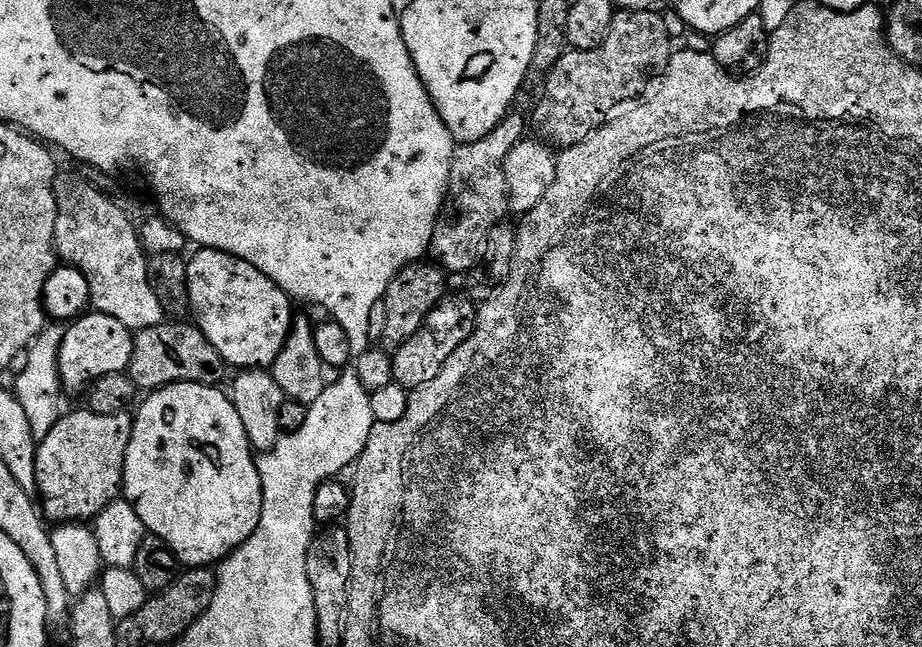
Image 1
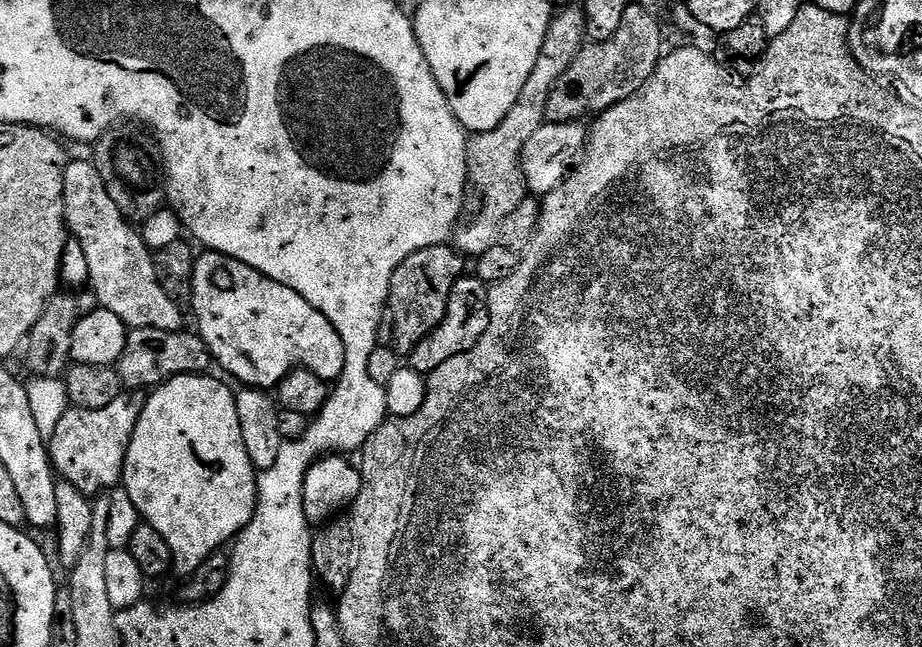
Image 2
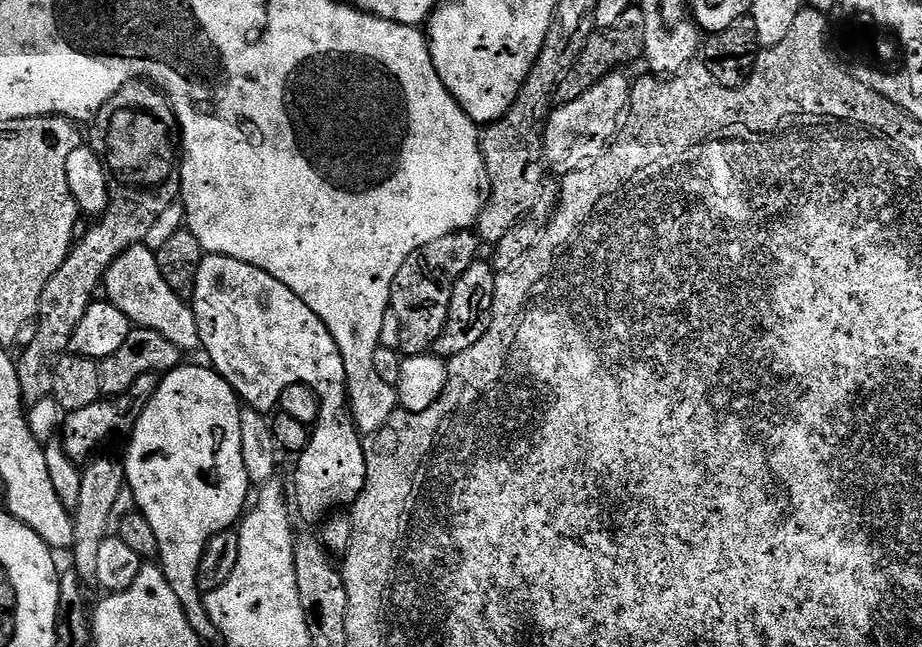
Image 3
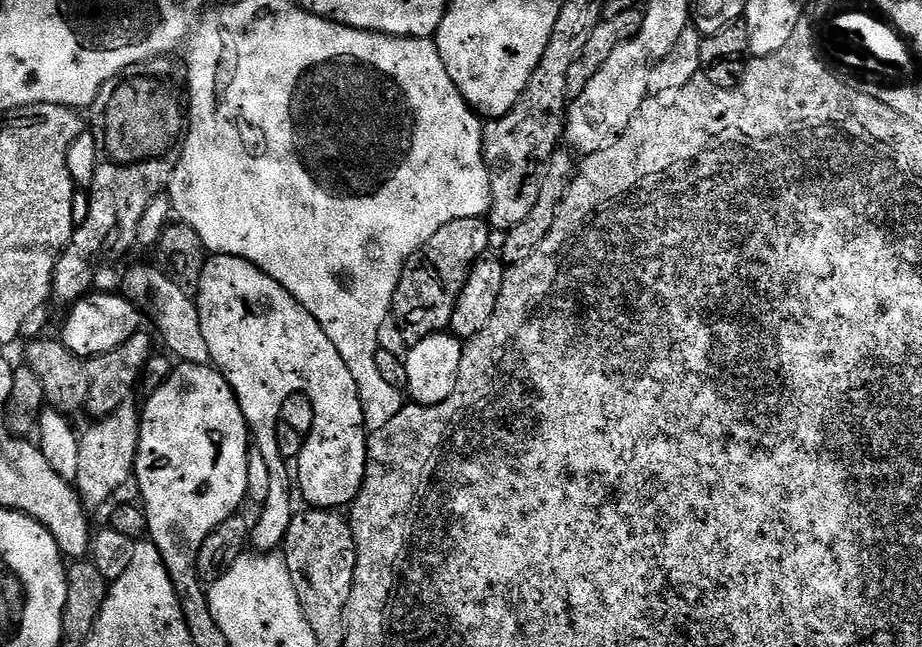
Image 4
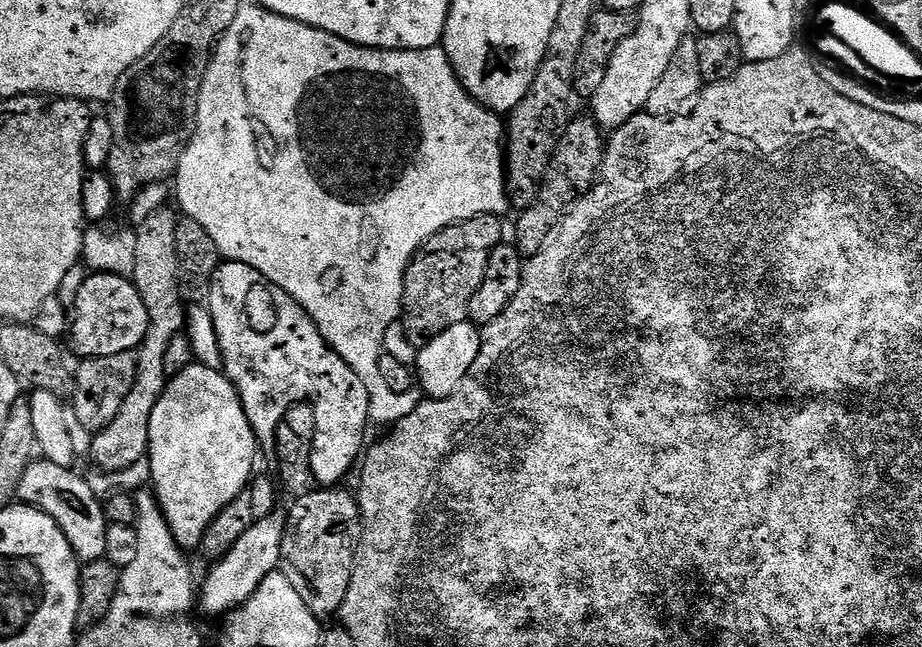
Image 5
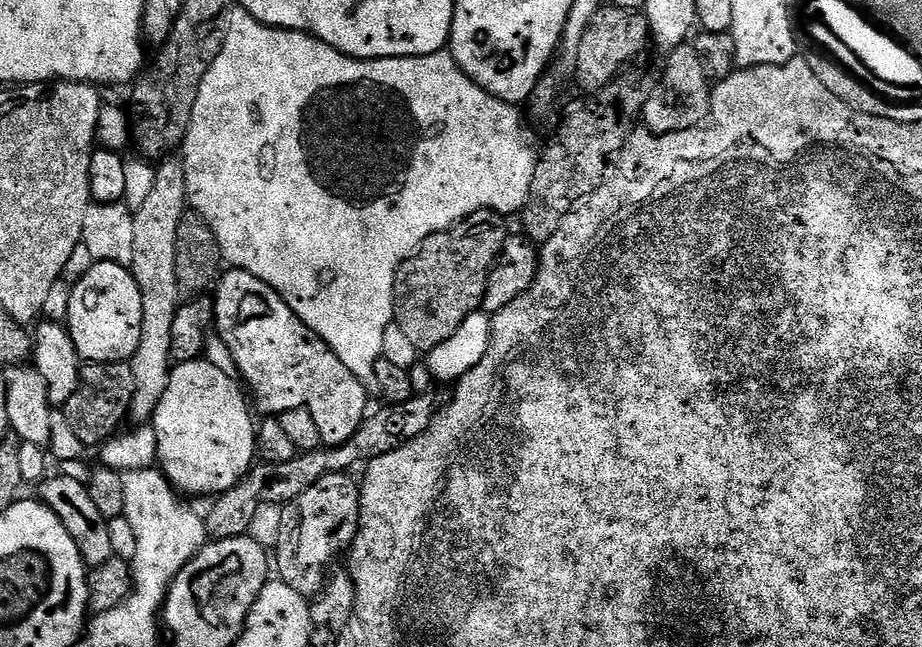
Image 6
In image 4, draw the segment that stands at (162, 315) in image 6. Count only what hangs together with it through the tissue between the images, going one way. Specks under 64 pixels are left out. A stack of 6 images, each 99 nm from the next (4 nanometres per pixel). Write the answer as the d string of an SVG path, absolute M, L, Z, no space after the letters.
M127 399L114 413L95 421L94 426L81 433L74 487L90 512L107 505L118 487L133 479L140 441L141 411L137 399Z

